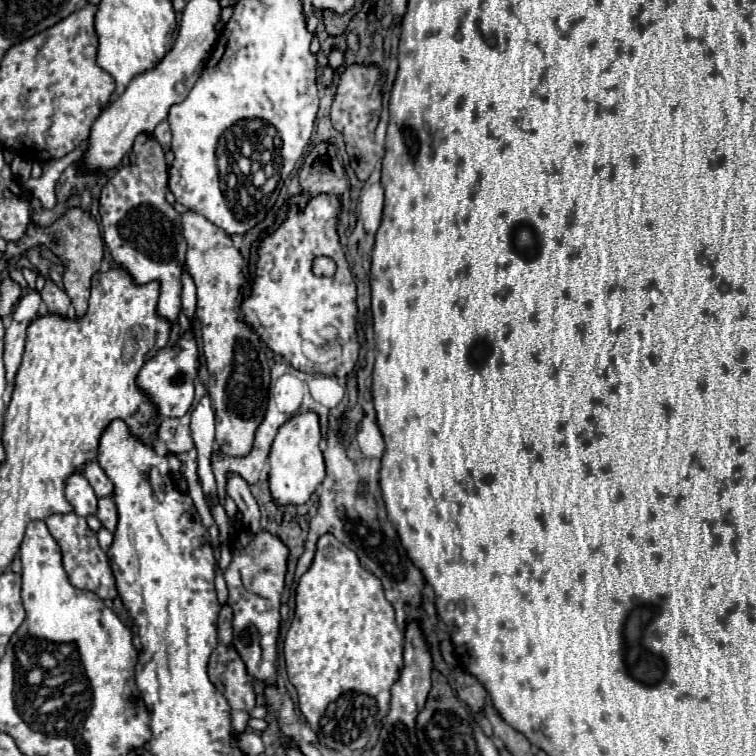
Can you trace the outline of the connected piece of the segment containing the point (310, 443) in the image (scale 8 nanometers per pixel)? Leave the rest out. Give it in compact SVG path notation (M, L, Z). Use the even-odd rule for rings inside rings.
M313 412L297 414L279 428L269 452L269 490L277 504L305 504L325 478L323 452L319 450L319 418Z

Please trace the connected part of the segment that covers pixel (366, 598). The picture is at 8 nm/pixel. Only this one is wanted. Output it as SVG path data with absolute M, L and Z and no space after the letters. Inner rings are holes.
M333 534L317 540L313 564L299 578L295 594L295 620L285 636L283 656L289 682L297 688L299 710L317 734L319 742L331 750L361 750L369 744L379 722L389 712L391 684L399 678L403 664L403 632L395 622L395 610L383 594L375 574L359 564L359 558Z

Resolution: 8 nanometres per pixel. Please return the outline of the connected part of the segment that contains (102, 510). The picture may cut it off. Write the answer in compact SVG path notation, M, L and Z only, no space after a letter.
M109 496L99 498L99 504L97 504L97 518L99 518L99 522L101 522L109 532L115 532L117 508L115 508L113 498L109 498Z

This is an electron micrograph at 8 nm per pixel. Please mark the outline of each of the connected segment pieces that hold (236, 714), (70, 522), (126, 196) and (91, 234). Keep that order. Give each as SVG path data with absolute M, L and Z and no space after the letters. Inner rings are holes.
M225 604L219 612L219 644L211 654L209 660L209 678L211 682L217 686L217 690L223 692L223 696L227 698L229 706L231 706L231 724L233 724L233 732L241 734L247 728L249 722L249 714L255 708L255 690L251 684L251 676L245 670L245 662L241 660L241 656L237 654L235 646L233 646L233 628L231 628L231 618L233 618L233 610L229 604Z
M75 512L69 514L53 514L45 520L51 536L57 540L57 544L63 550L63 566L69 574L69 580L73 586L83 588L83 590L91 590L95 592L99 598L117 598L117 588L115 588L115 578L107 560L107 554L101 550L99 542L97 542L97 534L87 526L87 520L77 516Z
M139 134L133 144L135 162L121 166L115 176L101 188L99 214L103 240L115 260L123 266L137 284L157 280L161 284L159 314L173 324L171 340L179 336L177 314L181 310L181 270L185 264L187 244L181 232L179 212L167 204L167 162L161 144L153 134Z
M69 208L49 228L41 228L41 232L45 232L41 242L63 262L63 266L65 266L65 274L63 274L65 292L71 298L71 304L75 306L77 314L83 316L83 312L87 310L91 278L93 278L95 272L99 272L99 266L101 266L101 260L103 260L103 240L101 240L99 224L97 224L95 216L91 216L83 208ZM67 224L71 224L73 228L69 228Z

